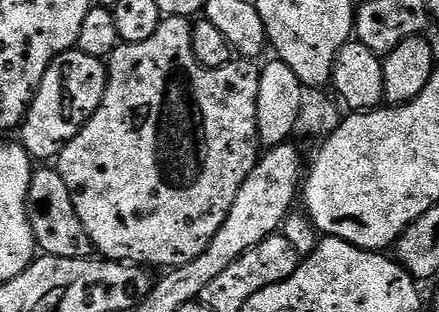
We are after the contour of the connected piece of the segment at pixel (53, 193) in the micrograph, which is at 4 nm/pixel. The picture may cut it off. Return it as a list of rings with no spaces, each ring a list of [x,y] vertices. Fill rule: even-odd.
[[[46,165],[41,169],[35,170],[34,176],[30,179],[28,189],[28,201],[26,202],[26,212],[30,218],[30,224],[34,230],[34,241],[39,252],[51,255],[52,257],[72,257],[73,259],[89,259],[95,254],[94,243],[88,237],[80,217],[70,200],[68,185],[64,185],[64,177],[53,166]]]

